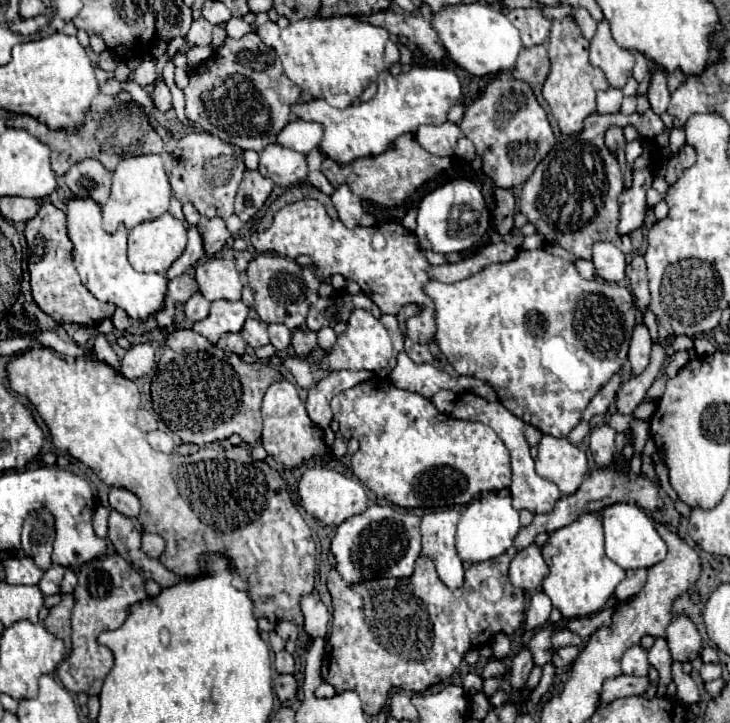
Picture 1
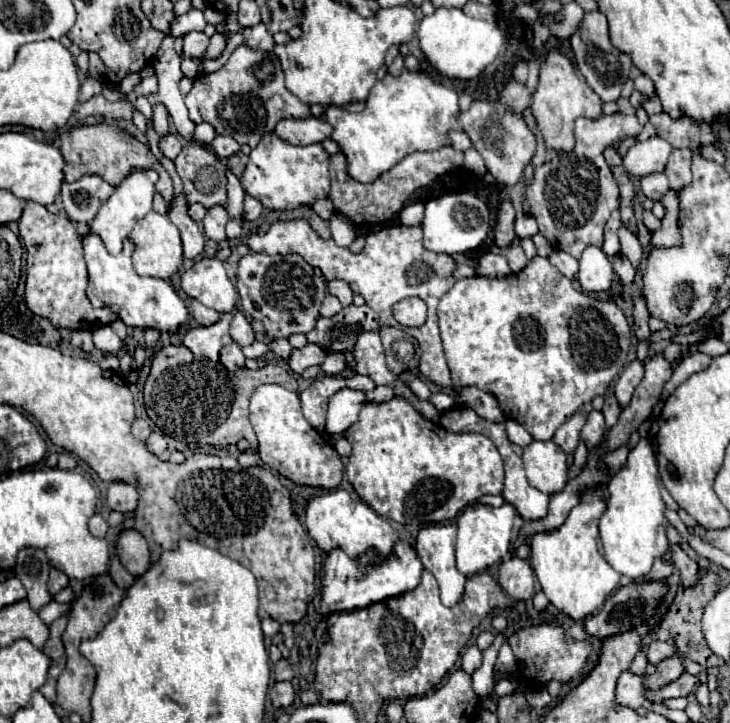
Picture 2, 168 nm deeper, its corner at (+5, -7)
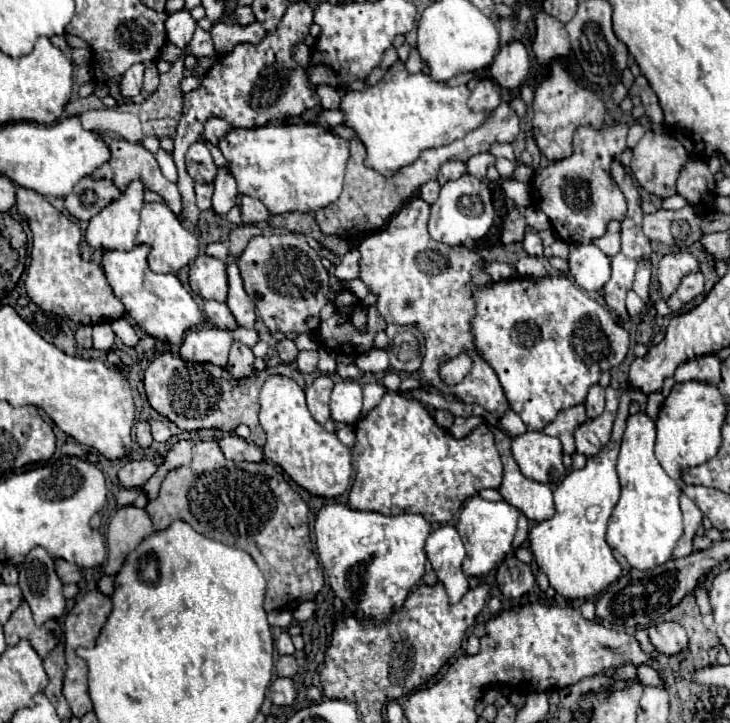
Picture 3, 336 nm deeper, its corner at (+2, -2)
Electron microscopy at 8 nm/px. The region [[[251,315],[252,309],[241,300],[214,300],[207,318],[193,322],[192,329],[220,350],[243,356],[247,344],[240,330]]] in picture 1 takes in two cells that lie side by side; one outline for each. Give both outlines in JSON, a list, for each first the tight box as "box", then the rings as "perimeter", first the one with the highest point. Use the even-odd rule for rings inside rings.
[{"box":[192,300,252,345],"perimeter":[[[214,300],[207,318],[193,322],[192,329],[207,338],[210,344],[217,345],[223,334],[240,333],[247,317],[251,315],[252,309],[241,300]]]},{"box":[216,333,247,356],"perimeter":[[[241,333],[223,334],[217,341],[216,346],[224,352],[233,352],[233,354],[238,354],[239,356],[243,356],[246,352],[245,348],[247,348],[247,344],[243,340],[243,337],[241,337]]]}]

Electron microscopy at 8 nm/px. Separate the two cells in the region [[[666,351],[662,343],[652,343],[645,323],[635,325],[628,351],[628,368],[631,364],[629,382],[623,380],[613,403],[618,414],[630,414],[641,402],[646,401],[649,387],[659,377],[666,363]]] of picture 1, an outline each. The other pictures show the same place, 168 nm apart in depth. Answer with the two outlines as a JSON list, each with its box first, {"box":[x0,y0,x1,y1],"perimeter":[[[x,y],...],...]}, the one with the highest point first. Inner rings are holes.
[{"box":[628,323,652,376],"perimeter":[[[645,323],[635,325],[628,351],[628,368],[631,364],[629,374],[637,376],[646,370],[647,366],[650,364],[652,345],[651,335],[649,335]]]},{"box":[613,343,666,415],"perimeter":[[[662,343],[652,345],[649,366],[639,375],[629,376],[629,382],[627,379],[623,380],[616,394],[616,402],[613,403],[614,411],[618,414],[633,415],[635,408],[647,400],[649,387],[659,377],[666,363],[665,352]]]}]

